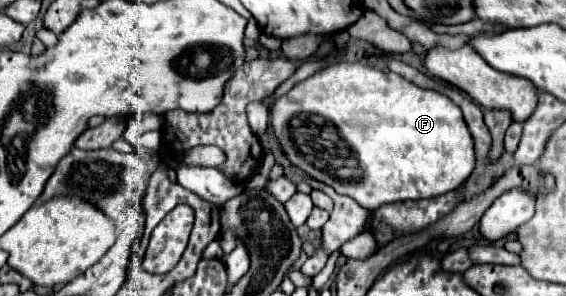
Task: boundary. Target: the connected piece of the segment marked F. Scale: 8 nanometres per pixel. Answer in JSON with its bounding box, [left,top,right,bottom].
[273,63,475,211]

